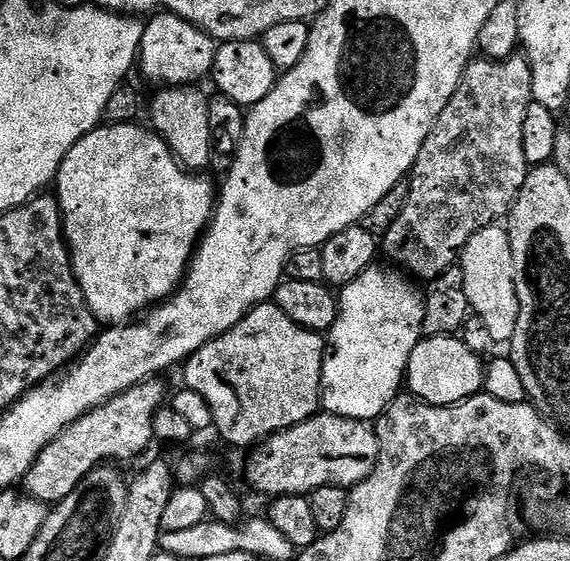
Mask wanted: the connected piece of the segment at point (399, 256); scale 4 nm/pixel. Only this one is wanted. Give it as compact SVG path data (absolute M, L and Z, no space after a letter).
M516 54L504 60L475 58L467 65L461 82L453 94L453 98L449 98L449 106L445 106L445 110L441 110L441 114L437 118L429 138L425 138L425 142L421 146L421 154L417 154L417 162L411 168L409 179L407 180L409 198L405 198L405 210L401 210L401 215L397 217L397 222L393 222L393 226L389 226L389 230L381 237L382 255L384 252L392 260L388 261L396 269L410 274L416 281L430 282L437 279L441 274L445 274L447 268L452 267L460 259L463 248L469 242L469 238L473 238L473 234L477 234L483 228L498 225L506 217L507 213L511 211L511 205L514 204L521 186L525 186L525 178L529 171L529 165L525 158L525 149L521 143L521 129L523 129L525 123L525 110L529 110L529 106L533 102L531 97L532 86L533 76L530 74L530 62L527 61L526 56L523 54Z

